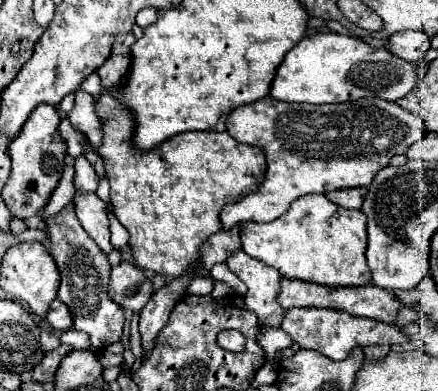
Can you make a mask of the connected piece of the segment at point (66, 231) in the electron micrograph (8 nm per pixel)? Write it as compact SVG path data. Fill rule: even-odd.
M75 203L63 207L55 217L45 219L45 229L51 243L51 257L61 273L57 299L67 303L71 309L73 329L85 331L91 337L91 349L101 351L103 347L121 339L125 325L123 309L107 297L111 273L107 255L101 251L101 247L97 247L97 243L93 243L93 239L89 239L89 235L85 235L85 229L75 215Z

